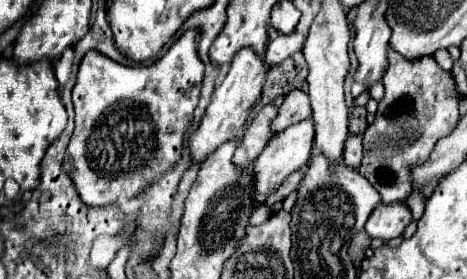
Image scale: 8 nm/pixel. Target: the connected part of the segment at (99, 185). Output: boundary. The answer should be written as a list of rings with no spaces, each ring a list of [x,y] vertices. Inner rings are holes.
[[[187,30],[169,48],[169,52],[151,66],[123,66],[97,50],[89,50],[77,72],[73,86],[75,132],[65,152],[63,168],[73,178],[81,200],[87,206],[115,204],[119,198],[137,196],[143,186],[167,172],[181,158],[183,136],[193,120],[193,110],[199,102],[205,66],[197,56],[197,30]]]

